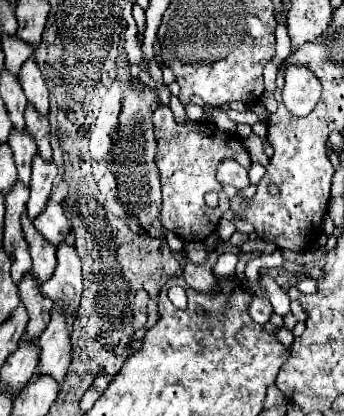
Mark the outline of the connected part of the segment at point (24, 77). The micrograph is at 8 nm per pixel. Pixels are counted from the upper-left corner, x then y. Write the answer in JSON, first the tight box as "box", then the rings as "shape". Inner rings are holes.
{"box":[18,58,48,114],"shape":[[[28,58],[24,62],[18,78],[20,78],[20,84],[26,92],[28,102],[32,102],[42,114],[48,112],[48,86],[46,86],[46,80],[44,80],[34,58]]]}

